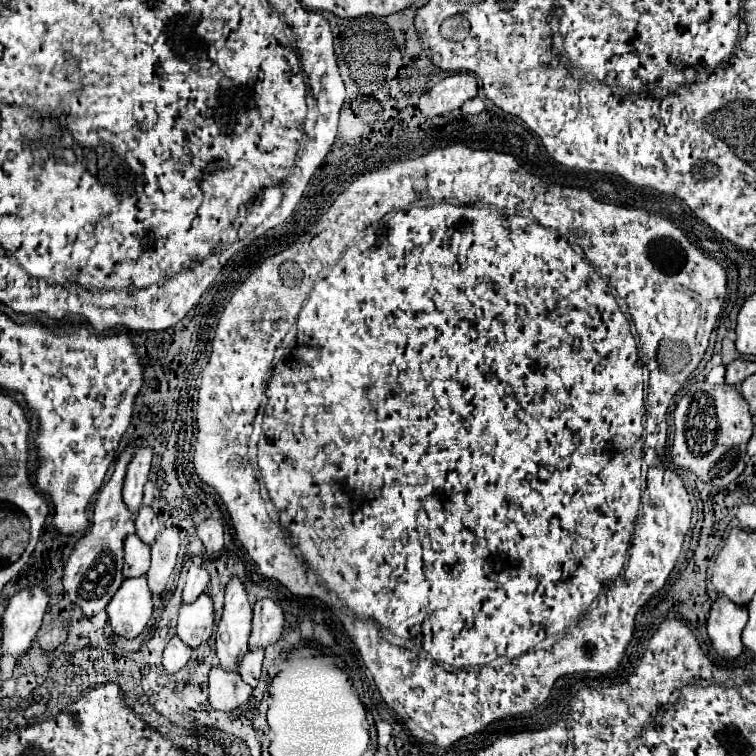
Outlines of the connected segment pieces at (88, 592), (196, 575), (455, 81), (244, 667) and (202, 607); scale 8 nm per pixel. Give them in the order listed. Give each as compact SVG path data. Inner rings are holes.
M123 451L117 459L117 465L111 479L101 487L97 501L93 505L93 521L89 531L77 541L69 561L65 563L63 573L63 587L69 593L71 601L79 605L85 617L93 617L97 611L103 611L105 605L111 601L115 591L123 583L121 567L123 567L123 541L129 533L135 533L135 523L131 513L127 511L121 499L121 487L125 478L125 467L131 461L131 453Z
M191 565L187 573L187 583L183 589L183 603L195 601L207 589L207 583L209 583L207 571L201 565Z
M457 73L457 75L451 75L443 81L439 81L433 89L423 93L417 107L421 109L421 113L425 117L443 115L443 113L459 109L467 99L475 97L477 91L479 91L479 87L477 87L475 75Z
M255 649L249 651L245 655L245 659L239 665L239 675L243 677L243 681L247 681L247 685L251 685L253 689L259 683L259 675L261 675L261 665L263 665L263 649Z
M203 593L195 603L181 607L177 635L185 645L197 649L199 645L207 643L211 633L213 633L213 603Z

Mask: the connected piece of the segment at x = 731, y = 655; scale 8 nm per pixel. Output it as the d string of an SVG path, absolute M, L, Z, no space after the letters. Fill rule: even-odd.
M719 597L707 619L707 633L713 649L723 659L735 659L743 653L741 631L747 623L747 609L733 605L733 601Z

